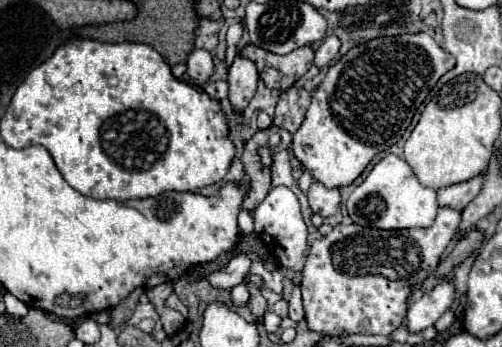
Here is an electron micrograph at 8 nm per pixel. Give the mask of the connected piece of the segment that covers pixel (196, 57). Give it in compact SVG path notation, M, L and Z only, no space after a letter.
M195 49L189 55L189 59L187 59L187 75L197 85L203 85L205 81L209 81L209 77L213 75L213 59L211 59L209 51Z

